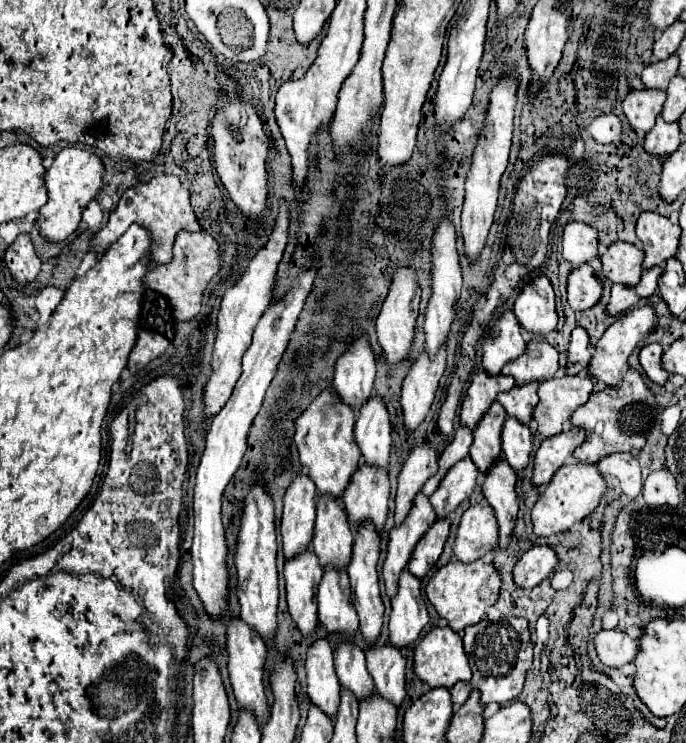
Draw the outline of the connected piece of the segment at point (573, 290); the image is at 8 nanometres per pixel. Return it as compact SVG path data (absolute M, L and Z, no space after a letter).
M588 264L574 268L568 276L568 304L574 312L582 312L598 304L598 300L602 298L602 290L602 282Z

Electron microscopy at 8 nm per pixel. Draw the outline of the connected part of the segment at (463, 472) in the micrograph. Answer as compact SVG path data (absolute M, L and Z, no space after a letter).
M470 458L454 464L454 468L450 468L440 482L438 490L430 496L430 504L434 506L436 516L448 518L466 498L470 498L476 488L476 478L478 468L474 468L474 462Z

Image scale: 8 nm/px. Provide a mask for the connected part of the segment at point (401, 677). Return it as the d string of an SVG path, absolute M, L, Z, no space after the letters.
M390 644L376 648L372 646L366 652L366 662L368 662L368 672L374 678L374 686L378 688L378 694L394 702L396 708L402 706L406 700L406 660L402 652Z

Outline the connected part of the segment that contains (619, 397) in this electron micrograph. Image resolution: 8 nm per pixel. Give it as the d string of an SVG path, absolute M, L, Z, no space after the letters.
M630 368L624 374L624 382L618 388L604 388L602 392L594 392L590 400L580 406L570 418L572 426L586 430L586 442L574 450L574 458L580 462L598 464L604 456L614 452L638 452L646 444L646 434L656 424L658 402L654 392L644 382L642 372Z

